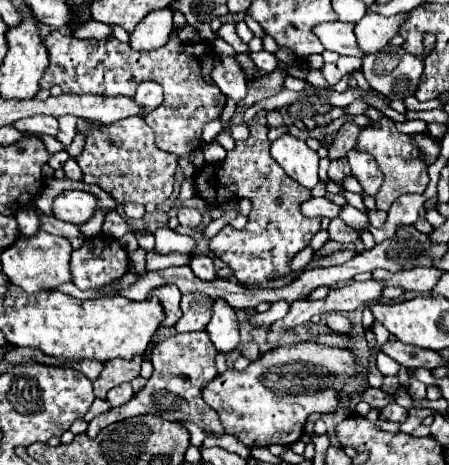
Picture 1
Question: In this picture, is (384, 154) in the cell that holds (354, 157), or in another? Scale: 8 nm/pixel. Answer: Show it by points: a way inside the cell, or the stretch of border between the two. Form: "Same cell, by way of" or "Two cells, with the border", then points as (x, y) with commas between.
Two cells, with the border (354, 150), (373, 156), (377, 167), (381, 170), (382, 185), (372, 196)

